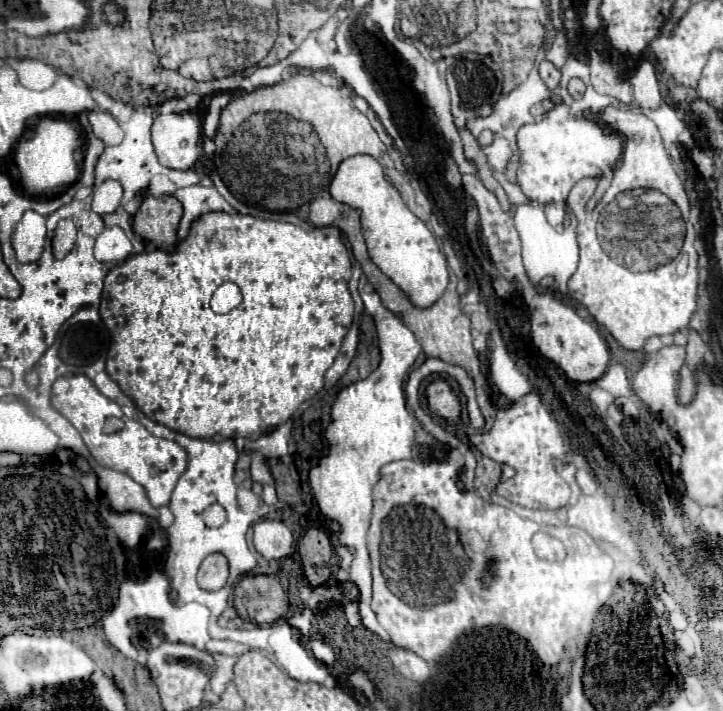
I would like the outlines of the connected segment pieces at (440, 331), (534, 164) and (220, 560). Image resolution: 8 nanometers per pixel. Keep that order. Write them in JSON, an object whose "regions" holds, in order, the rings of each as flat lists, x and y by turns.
{"regions":[[[344,204,342,210,340,210,340,214,344,214,344,216,338,216,338,218,334,220,334,226,338,226,338,228,348,236,348,240,350,240,350,244,352,244,354,258,360,262,364,274,368,276,368,280,370,280,370,284,376,288,376,292,380,292,380,298,384,300,384,306,386,306,390,312,396,312,396,316,400,316,400,320,404,320,404,324,408,324,408,328,412,328,412,332,416,332,416,338,420,340,420,344,422,344,422,348,424,348,424,354,426,354,428,358,434,356,434,358,440,358,440,360,450,362,450,364,460,364,460,366,474,378,476,390,478,390,478,402,480,402,480,406,482,406,482,412,486,414,486,420,490,422,492,416,494,416,494,414,490,414,490,412,492,412,492,406,488,404,490,398,488,398,486,392,480,390,480,388,484,386,484,380,486,380,486,378,484,378,484,374,482,374,482,370,480,370,480,360,478,360,478,354,476,354,476,350,474,350,474,346,472,346,470,318,468,318,468,316,462,312,462,308,460,308,460,296,458,296,458,292,456,292,456,276,454,276,454,274,450,276,450,278,452,278,450,286,446,288,446,292,444,292,430,308,418,308,418,306,414,306,414,304,410,302,410,298,408,298,386,274,382,274,382,270,370,260,370,256,368,256,368,252,366,252,366,244,364,244,362,232,360,232,360,212]],[[556,104,550,112,532,124,524,124,516,132,516,144,520,150,518,186,522,192,538,202,566,202,570,190,582,178,598,178,602,184,612,182,614,164,622,158,622,136,612,132,600,120,588,120,584,116,572,116,570,106]],[[210,554,200,570,198,570,198,584,204,590,220,590,228,580,228,560,222,554]]]}

